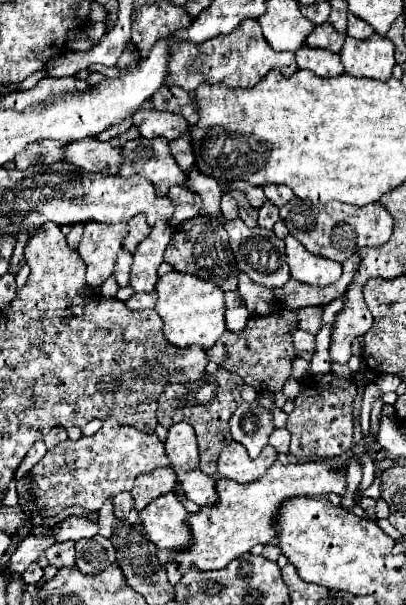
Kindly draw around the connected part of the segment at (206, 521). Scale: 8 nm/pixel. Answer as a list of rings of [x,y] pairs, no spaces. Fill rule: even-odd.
[[[275,462],[259,480],[249,484],[241,484],[235,480],[221,478],[215,482],[217,504],[203,506],[195,514],[187,514],[189,530],[193,532],[193,540],[187,548],[175,550],[157,550],[157,560],[161,568],[167,568],[169,562],[175,562],[179,572],[185,574],[189,566],[195,566],[201,572],[221,570],[231,560],[249,552],[255,544],[273,544],[275,540],[275,516],[281,508],[283,500],[297,496],[327,496],[331,492],[343,496],[345,494],[345,468],[331,470],[327,462],[305,462],[305,464],[289,464],[283,466]]]

